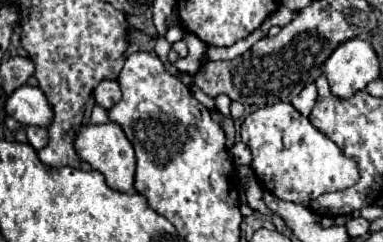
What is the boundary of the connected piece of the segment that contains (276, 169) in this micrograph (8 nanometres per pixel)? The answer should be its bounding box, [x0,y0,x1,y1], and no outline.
[241,103,359,207]

